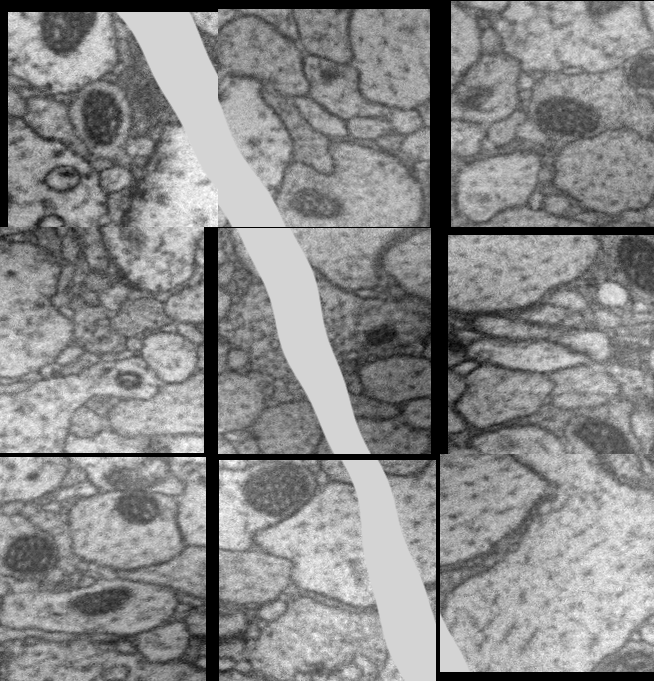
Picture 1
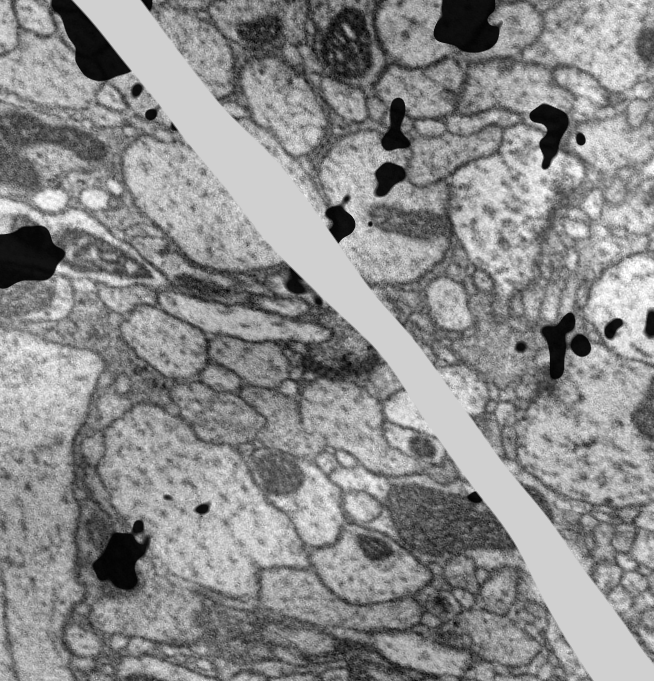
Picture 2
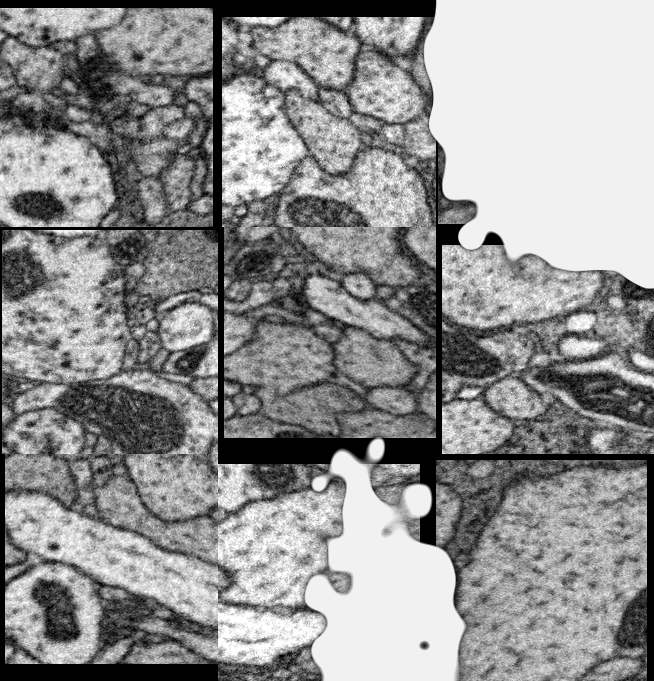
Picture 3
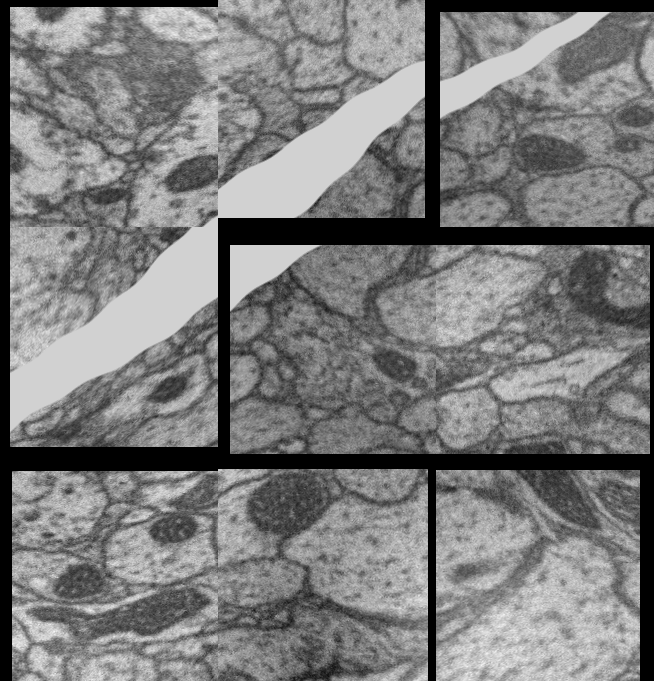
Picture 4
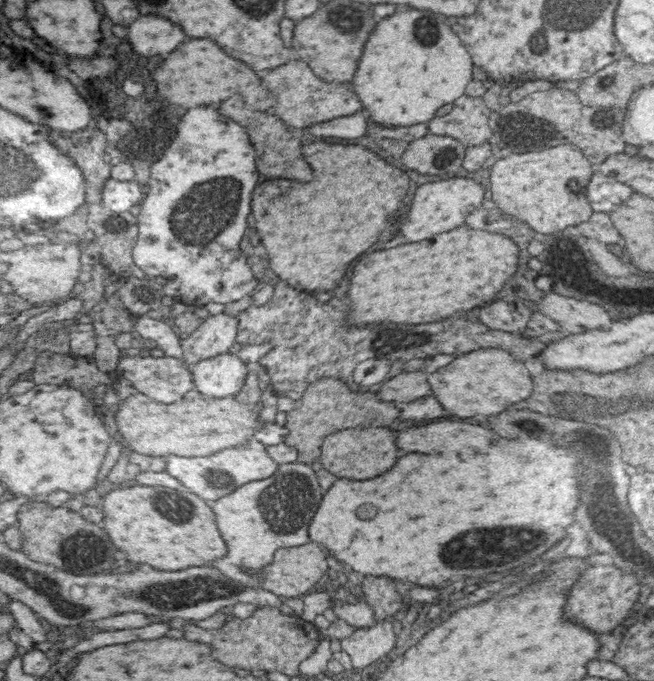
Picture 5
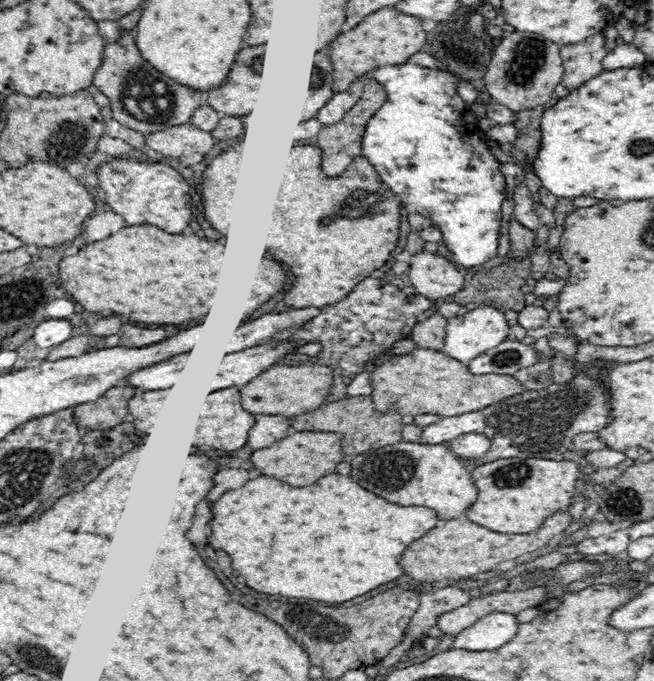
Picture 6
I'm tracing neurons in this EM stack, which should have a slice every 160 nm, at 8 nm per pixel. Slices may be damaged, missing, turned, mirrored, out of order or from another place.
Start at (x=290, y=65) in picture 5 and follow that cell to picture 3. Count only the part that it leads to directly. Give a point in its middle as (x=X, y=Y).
(x=379, y=89)

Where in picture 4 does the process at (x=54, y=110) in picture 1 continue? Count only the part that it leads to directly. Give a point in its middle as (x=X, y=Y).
(x=74, y=113)

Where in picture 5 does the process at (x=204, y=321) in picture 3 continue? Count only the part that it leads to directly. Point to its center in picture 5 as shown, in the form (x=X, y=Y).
(x=224, y=376)

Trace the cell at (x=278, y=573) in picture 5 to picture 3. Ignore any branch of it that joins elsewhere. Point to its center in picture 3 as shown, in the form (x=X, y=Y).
(x=119, y=502)

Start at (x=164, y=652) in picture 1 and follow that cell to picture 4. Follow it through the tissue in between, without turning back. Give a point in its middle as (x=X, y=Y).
(x=193, y=647)

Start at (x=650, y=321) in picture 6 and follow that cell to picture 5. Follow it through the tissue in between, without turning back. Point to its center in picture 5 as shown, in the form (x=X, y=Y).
(x=43, y=274)

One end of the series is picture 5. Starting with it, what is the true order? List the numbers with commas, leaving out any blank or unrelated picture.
5, 4, 1, 6, 2, 3

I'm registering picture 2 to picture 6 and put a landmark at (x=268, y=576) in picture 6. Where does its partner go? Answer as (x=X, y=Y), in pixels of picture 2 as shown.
(x=113, y=495)

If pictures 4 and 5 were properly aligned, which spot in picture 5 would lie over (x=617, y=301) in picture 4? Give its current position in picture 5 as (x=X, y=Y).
(x=615, y=284)

